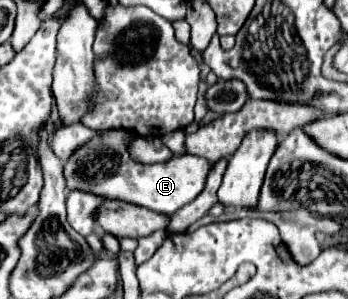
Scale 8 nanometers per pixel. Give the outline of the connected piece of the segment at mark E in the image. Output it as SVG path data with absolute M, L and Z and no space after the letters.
M116 129L102 137L94 137L90 143L80 147L64 165L68 189L90 191L106 199L124 199L128 203L138 203L140 207L162 211L166 215L176 213L202 193L210 171L208 159L186 153L176 155L164 163L134 163L126 151L130 137L132 135L128 131Z

